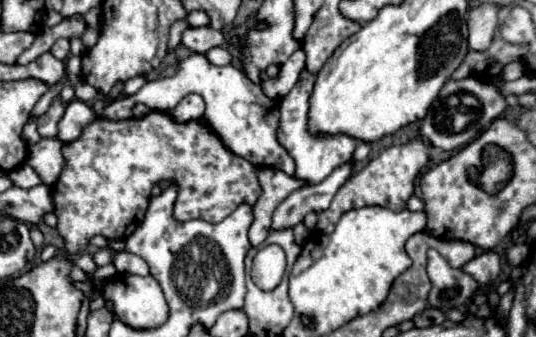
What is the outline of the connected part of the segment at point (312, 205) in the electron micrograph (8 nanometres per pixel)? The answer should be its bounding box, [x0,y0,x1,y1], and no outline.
[273,162,353,230]

